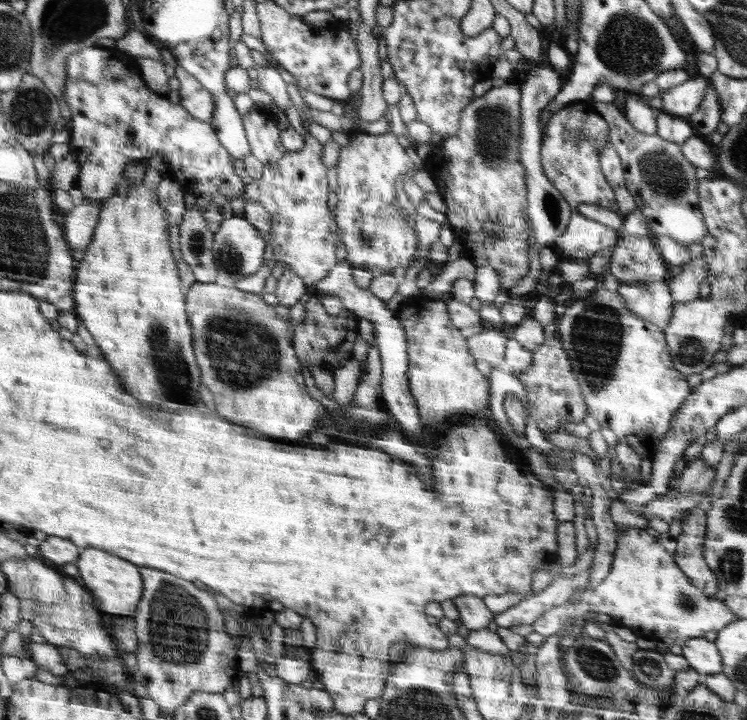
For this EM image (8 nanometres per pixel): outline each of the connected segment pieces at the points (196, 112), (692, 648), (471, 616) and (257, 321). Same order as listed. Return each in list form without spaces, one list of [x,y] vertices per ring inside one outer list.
[[[176,66],[174,77],[180,81],[179,90],[175,95],[177,101],[194,118],[209,122],[215,109],[212,93],[180,66]]]
[[[704,637],[689,638],[682,644],[683,656],[690,668],[700,674],[722,673],[722,657],[714,642]]]
[[[463,594],[453,598],[459,610],[459,619],[470,631],[486,629],[496,614],[490,612],[482,597]]]
[[[197,282],[189,289],[190,302],[186,302],[186,306],[190,306],[190,322],[194,322],[194,350],[198,350],[198,366],[202,366],[202,384],[214,394],[218,415],[230,420],[230,422],[254,428],[254,430],[258,430],[260,434],[266,434],[266,436],[282,436],[282,438],[289,438],[289,440],[306,440],[308,435],[315,431],[318,418],[326,413],[323,406],[310,397],[305,386],[300,360],[297,358],[296,348],[293,346],[293,334],[288,332],[288,324],[284,320],[276,318],[276,312],[274,312],[272,305],[268,306],[260,296],[238,290],[233,285],[221,285],[218,282]]]

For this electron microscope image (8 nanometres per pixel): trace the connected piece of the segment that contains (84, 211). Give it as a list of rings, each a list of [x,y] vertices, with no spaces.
[[[85,202],[66,214],[66,242],[74,248],[86,248],[92,240],[92,232],[99,221],[101,206],[97,202]]]

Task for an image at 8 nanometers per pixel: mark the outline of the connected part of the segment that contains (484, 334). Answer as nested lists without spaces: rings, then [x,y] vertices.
[[[498,328],[486,329],[468,337],[469,350],[474,358],[488,362],[491,367],[502,367],[508,336]]]

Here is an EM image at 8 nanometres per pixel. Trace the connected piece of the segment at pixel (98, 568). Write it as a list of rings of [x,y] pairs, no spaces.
[[[94,548],[83,549],[78,561],[74,564],[78,566],[78,572],[82,576],[81,582],[88,592],[92,592],[102,602],[102,610],[114,614],[114,616],[135,616],[136,604],[142,598],[142,576],[138,572],[138,566],[130,564],[128,560],[122,560],[110,552],[104,550],[94,550]]]

